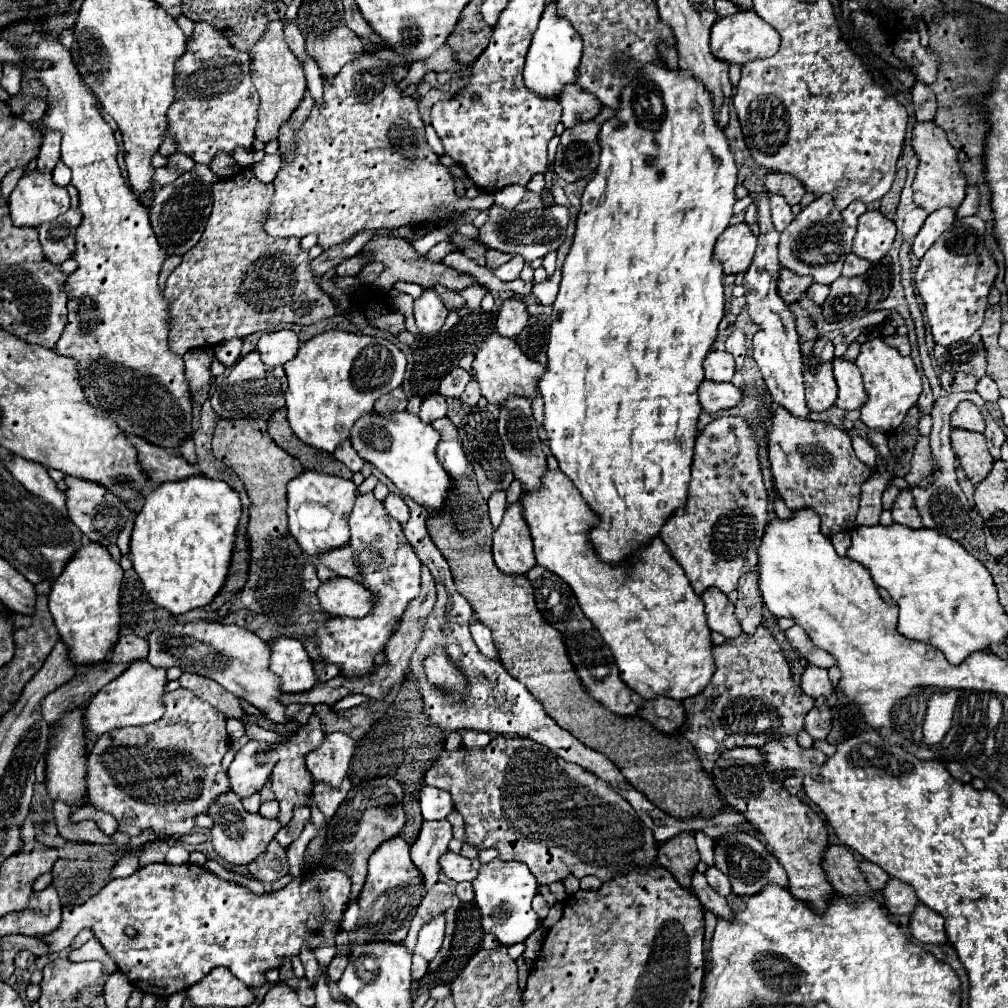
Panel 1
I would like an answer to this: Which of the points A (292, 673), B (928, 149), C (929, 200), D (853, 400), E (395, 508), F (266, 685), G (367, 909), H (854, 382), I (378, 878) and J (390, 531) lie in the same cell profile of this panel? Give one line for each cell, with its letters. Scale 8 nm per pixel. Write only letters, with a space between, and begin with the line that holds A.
A
B C
D H
E
F
G I
J

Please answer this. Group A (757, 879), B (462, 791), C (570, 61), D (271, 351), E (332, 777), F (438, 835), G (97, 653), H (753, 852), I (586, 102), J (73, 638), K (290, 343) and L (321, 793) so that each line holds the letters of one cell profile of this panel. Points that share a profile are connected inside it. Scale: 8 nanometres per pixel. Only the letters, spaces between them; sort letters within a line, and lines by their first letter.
A H
B
C
D K
E
F
G J
I
L

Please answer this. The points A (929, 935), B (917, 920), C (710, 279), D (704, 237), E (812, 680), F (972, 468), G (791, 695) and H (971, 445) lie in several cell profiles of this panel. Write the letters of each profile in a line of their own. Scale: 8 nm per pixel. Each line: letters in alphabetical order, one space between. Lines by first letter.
A B
C D
E
F H
G

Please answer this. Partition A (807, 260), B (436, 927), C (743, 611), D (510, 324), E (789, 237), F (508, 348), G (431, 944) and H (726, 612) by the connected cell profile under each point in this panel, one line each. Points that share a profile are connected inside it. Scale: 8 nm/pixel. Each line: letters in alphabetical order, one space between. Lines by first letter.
A E
B G
C
D
F
H

